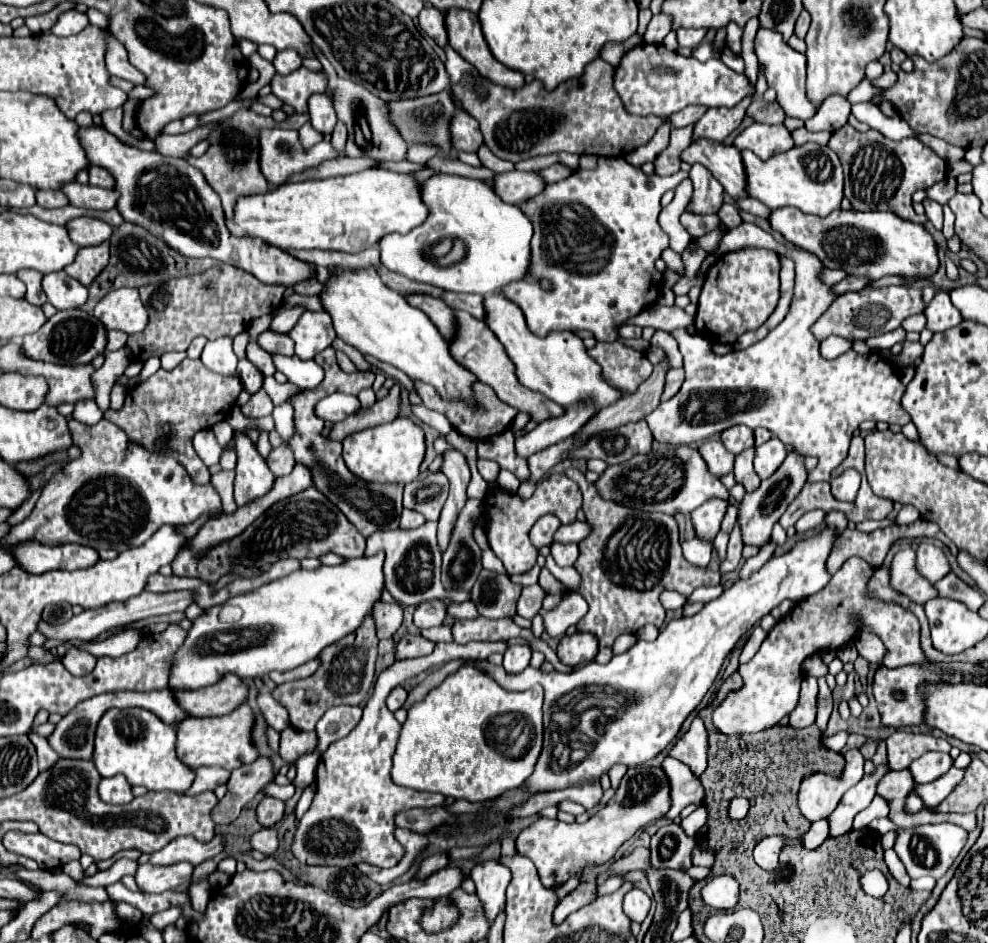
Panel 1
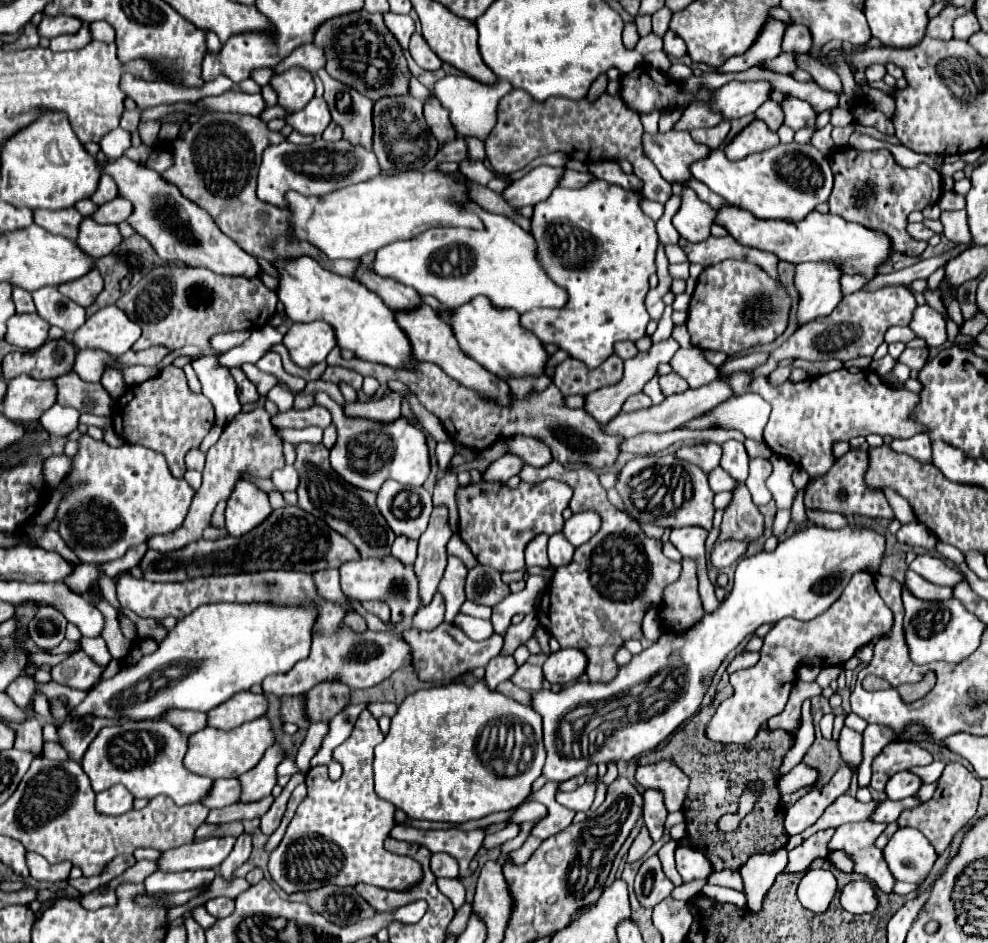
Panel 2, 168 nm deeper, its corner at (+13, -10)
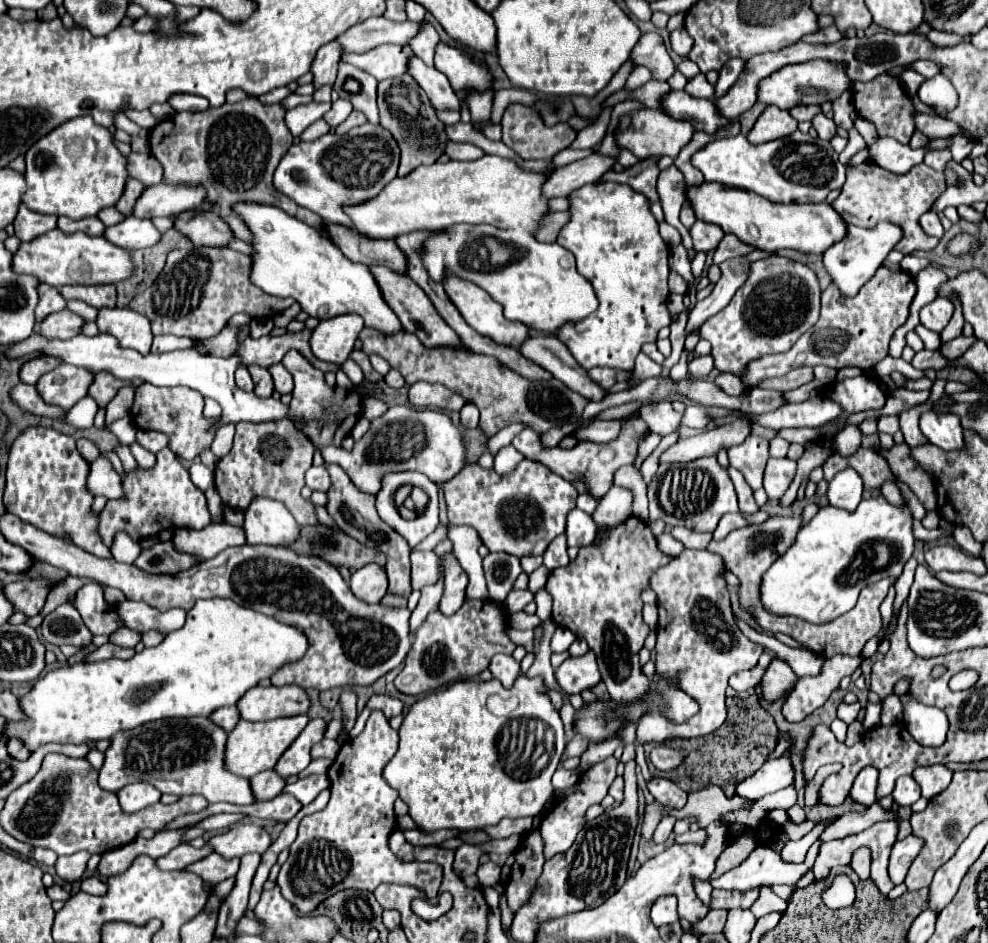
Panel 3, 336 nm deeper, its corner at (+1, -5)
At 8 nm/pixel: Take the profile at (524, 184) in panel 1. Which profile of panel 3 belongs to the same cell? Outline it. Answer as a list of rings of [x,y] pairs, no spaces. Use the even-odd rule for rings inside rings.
[[[592,153],[586,159],[568,163],[564,167],[556,167],[552,173],[546,175],[542,193],[546,199],[566,197],[574,189],[578,189],[586,183],[596,183],[608,169],[612,169],[612,165],[614,165],[614,159]]]

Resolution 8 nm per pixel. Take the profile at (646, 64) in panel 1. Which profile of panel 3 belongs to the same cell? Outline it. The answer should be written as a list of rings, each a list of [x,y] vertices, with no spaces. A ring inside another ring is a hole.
[[[812,61],[812,63],[786,65],[784,69],[778,69],[776,73],[772,73],[772,77],[766,77],[764,81],[760,81],[756,97],[758,97],[758,103],[790,109],[798,103],[818,105],[822,101],[832,101],[842,91],[848,91],[848,89],[850,89],[850,79],[844,75],[840,65],[832,65],[828,61]]]

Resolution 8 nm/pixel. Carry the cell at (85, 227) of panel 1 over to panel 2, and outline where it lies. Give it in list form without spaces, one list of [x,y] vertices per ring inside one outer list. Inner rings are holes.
[[[86,218],[80,224],[80,234],[78,234],[78,246],[92,258],[100,258],[110,254],[114,248],[122,244],[122,234],[118,226],[104,226],[94,222],[92,218]]]

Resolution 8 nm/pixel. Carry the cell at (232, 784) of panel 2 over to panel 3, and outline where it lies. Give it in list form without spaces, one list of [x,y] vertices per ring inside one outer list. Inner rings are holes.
[[[270,769],[270,771],[264,771],[264,773],[250,777],[250,785],[252,785],[252,793],[254,793],[256,801],[268,801],[282,791],[286,781],[280,779],[276,775],[276,771]]]

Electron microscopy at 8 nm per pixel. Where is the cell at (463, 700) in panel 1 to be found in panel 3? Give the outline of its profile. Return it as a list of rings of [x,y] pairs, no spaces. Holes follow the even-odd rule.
[[[524,675],[514,681],[510,691],[506,691],[500,681],[492,679],[456,681],[446,689],[426,693],[408,709],[398,733],[400,747],[384,767],[384,779],[392,789],[398,791],[400,799],[410,809],[410,817],[422,831],[476,831],[486,825],[496,825],[504,817],[516,819],[538,815],[546,801],[554,795],[550,779],[566,745],[562,719],[546,697],[542,679],[528,679]],[[492,693],[516,695],[520,699],[516,711],[510,717],[494,717],[486,709],[486,699]],[[512,719],[518,723],[544,723],[544,743],[548,743],[548,757],[546,767],[536,777],[526,777],[530,771],[530,759],[522,761],[522,767],[518,765],[520,761],[508,759],[510,749],[504,743],[504,731]],[[510,761],[514,763],[514,771]]]

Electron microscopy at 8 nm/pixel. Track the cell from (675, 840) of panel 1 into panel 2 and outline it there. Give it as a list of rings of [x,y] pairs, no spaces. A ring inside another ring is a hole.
[[[658,856],[646,858],[634,880],[634,894],[644,908],[654,908],[674,890],[672,882],[664,876]]]

